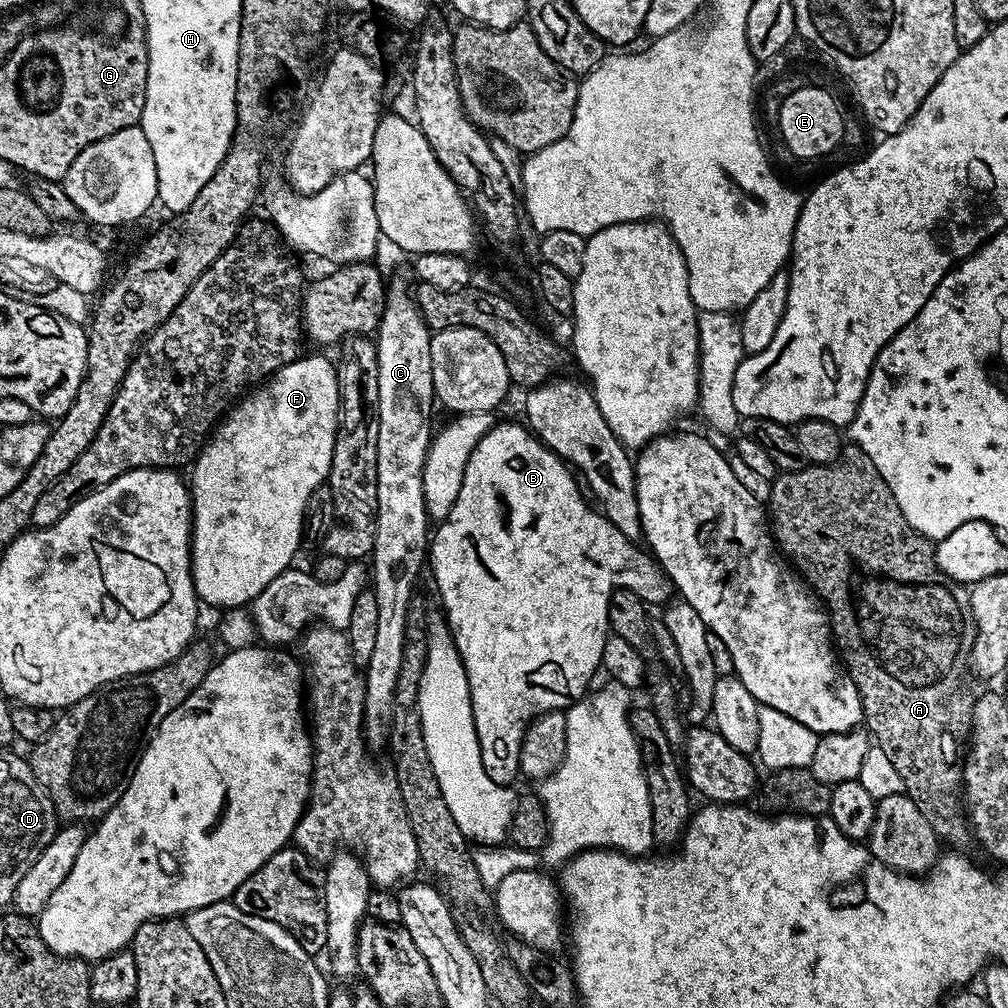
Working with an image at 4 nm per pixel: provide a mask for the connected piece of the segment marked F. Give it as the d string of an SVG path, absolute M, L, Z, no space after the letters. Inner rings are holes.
M301 355L299 360L287 364L272 373L259 386L253 387L239 402L229 407L226 415L215 425L210 439L201 447L195 457L196 469L190 476L192 494L192 581L196 587L196 595L201 601L213 604L216 610L243 608L251 605L255 597L265 590L278 574L282 574L293 563L296 551L300 548L300 536L305 535L304 512L308 509L308 499L314 490L327 481L328 472L332 468L332 455L336 441L336 425L340 414L340 383L336 377L337 365L331 364L324 356Z

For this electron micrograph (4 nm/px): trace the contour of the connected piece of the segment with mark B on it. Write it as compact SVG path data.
M493 423L492 428L474 446L470 454L470 462L466 462L466 474L462 474L462 490L454 502L448 516L443 517L444 524L435 525L434 535L430 540L430 572L436 579L436 588L440 591L440 600L444 603L443 615L446 617L448 631L452 634L452 641L464 673L468 679L470 702L472 703L472 717L476 727L478 746L482 754L482 766L486 770L489 780L505 786L511 785L512 779L520 776L520 751L524 741L524 731L529 723L537 716L546 712L567 710L577 704L582 697L588 695L593 687L592 675L601 671L604 663L604 643L608 640L608 607L612 593L617 591L616 580L628 580L632 572L628 567L632 564L632 551L638 548L637 541L626 538L618 526L614 526L604 513L595 507L588 508L584 501L585 493L574 475L573 469L565 464L560 457L555 456L547 448L540 437L533 434L523 423L500 424Z

